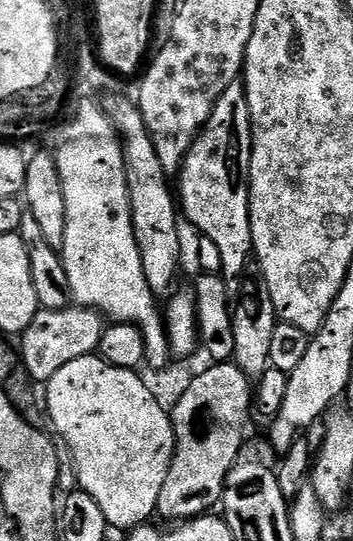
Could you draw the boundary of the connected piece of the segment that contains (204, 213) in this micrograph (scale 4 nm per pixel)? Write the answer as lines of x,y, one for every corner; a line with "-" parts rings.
241,82
228,85
215,101
209,121
194,140
176,176
176,199
185,222
187,219
199,236
213,241
220,249
220,274
227,287
237,288
254,254
250,228
250,114

